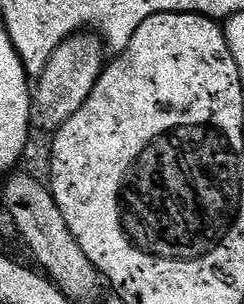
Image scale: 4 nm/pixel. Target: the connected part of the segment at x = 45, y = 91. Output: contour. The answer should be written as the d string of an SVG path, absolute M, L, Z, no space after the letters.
M83 30L77 36L69 36L52 54L44 70L36 78L36 87L32 92L32 120L47 134L53 134L62 127L92 94L96 82L102 76L104 67L104 44L97 35Z

